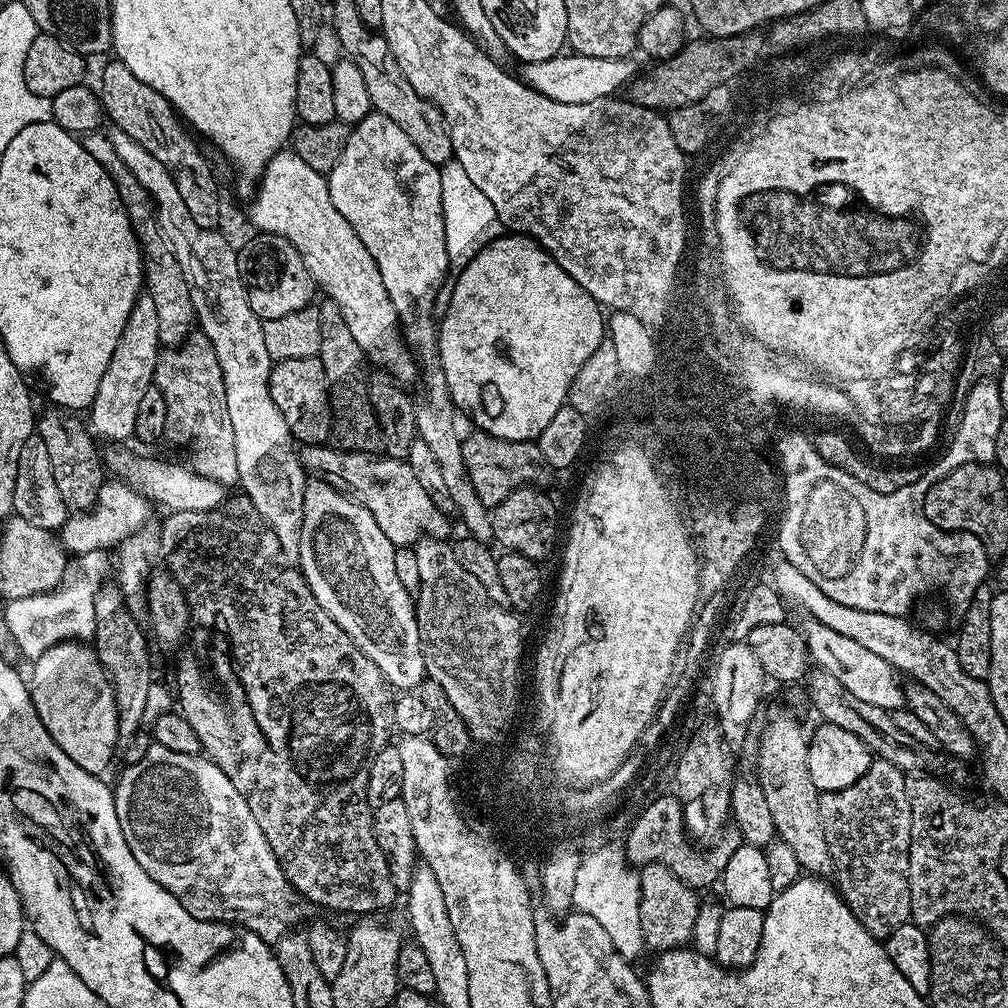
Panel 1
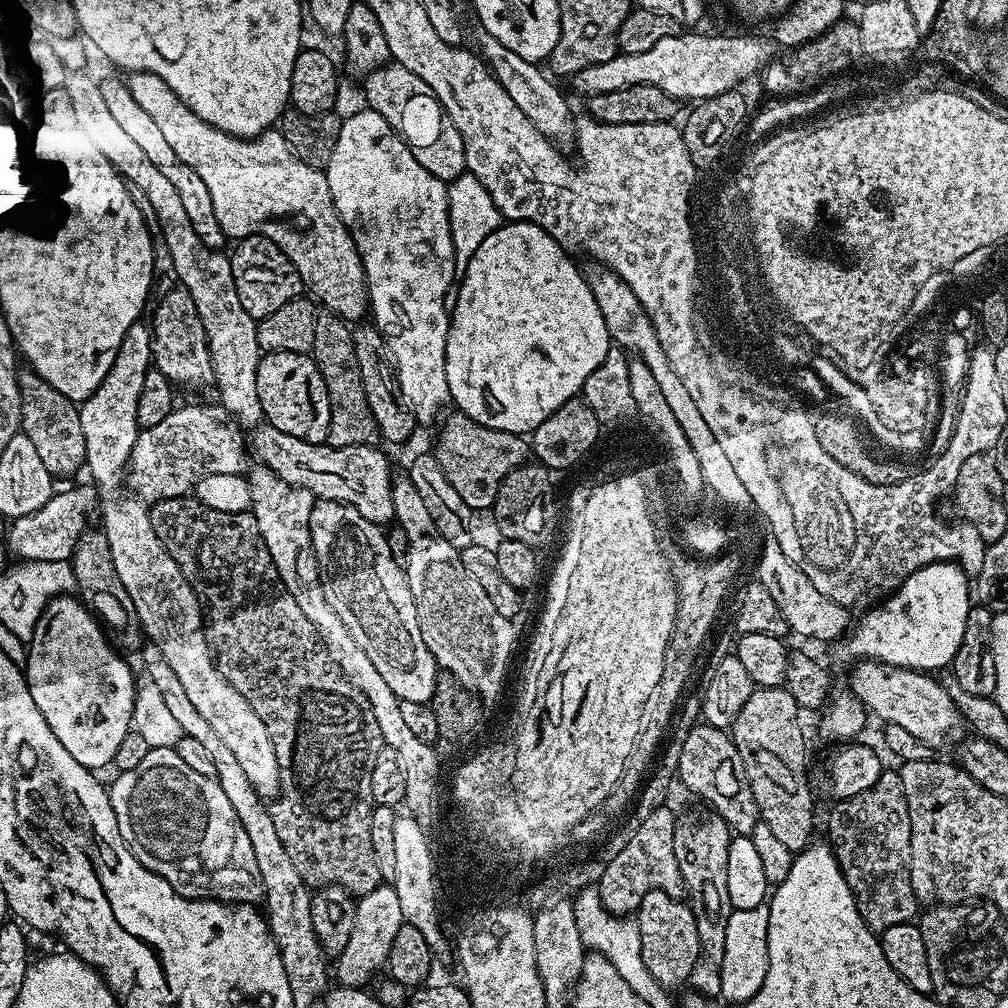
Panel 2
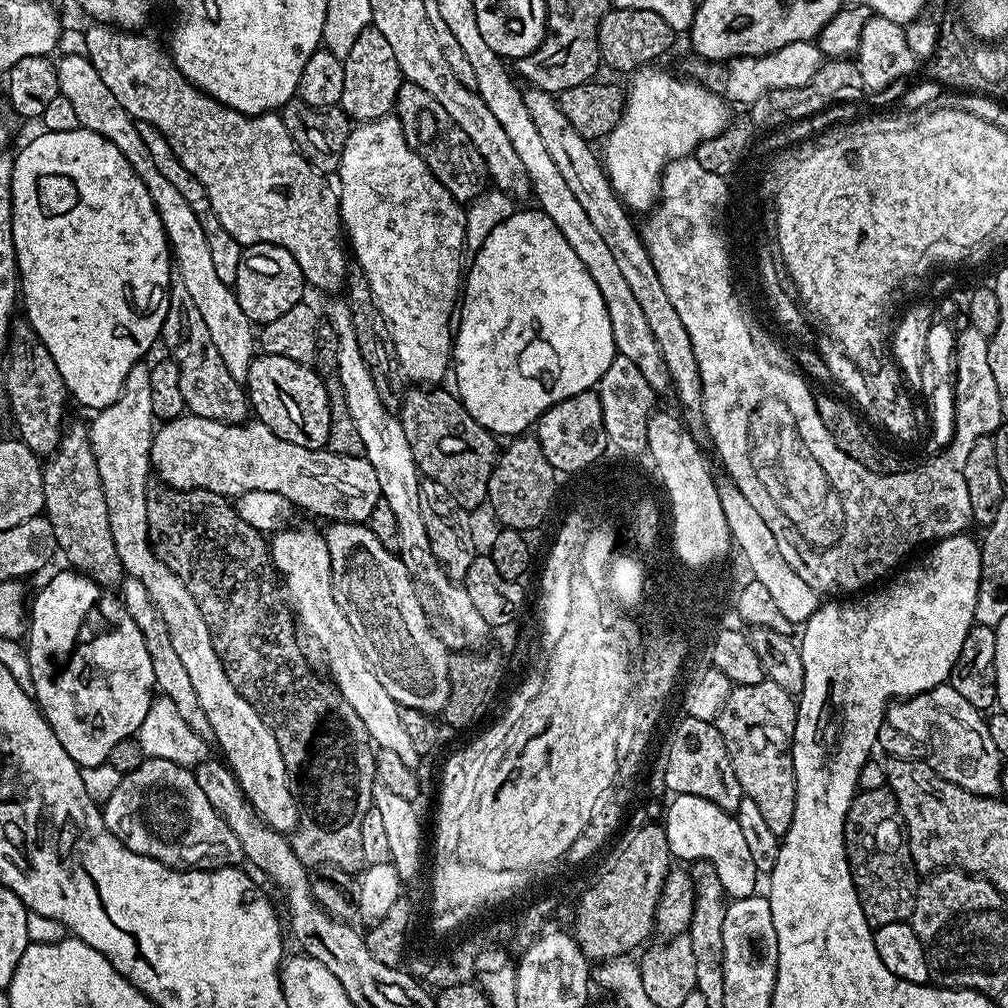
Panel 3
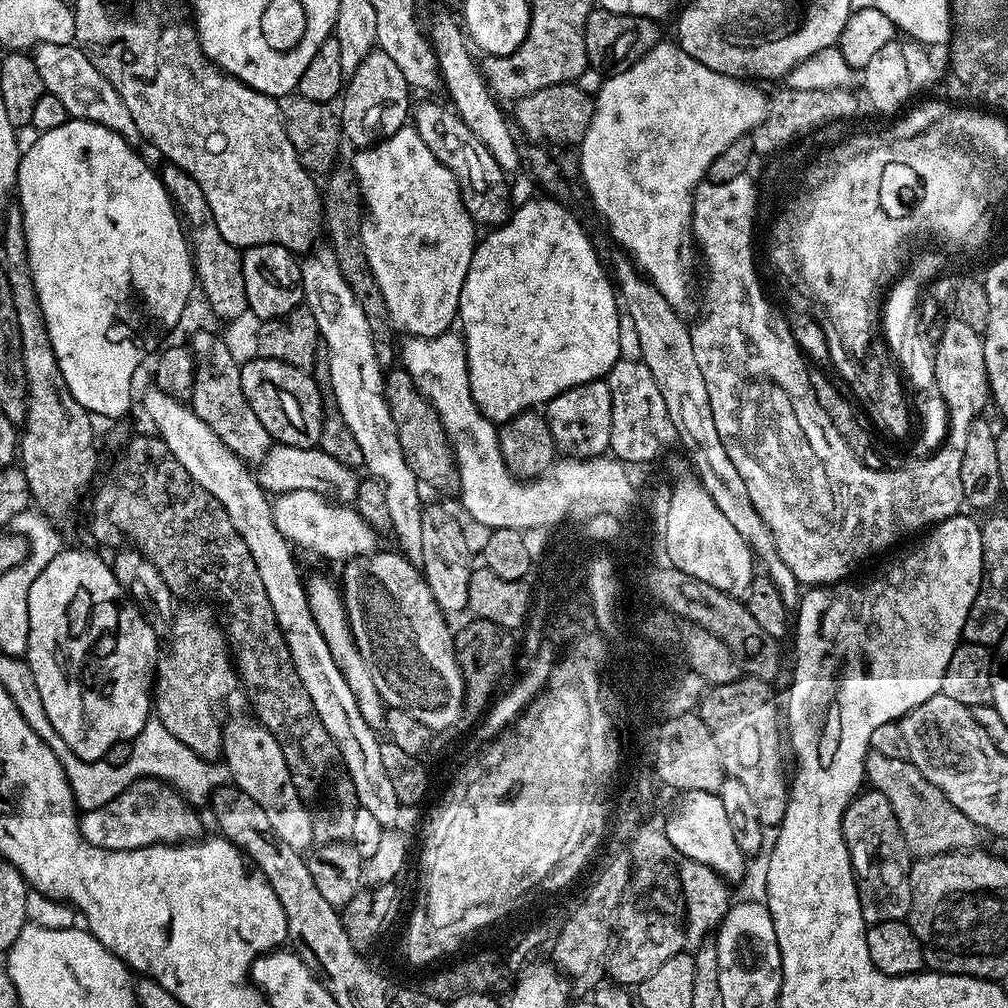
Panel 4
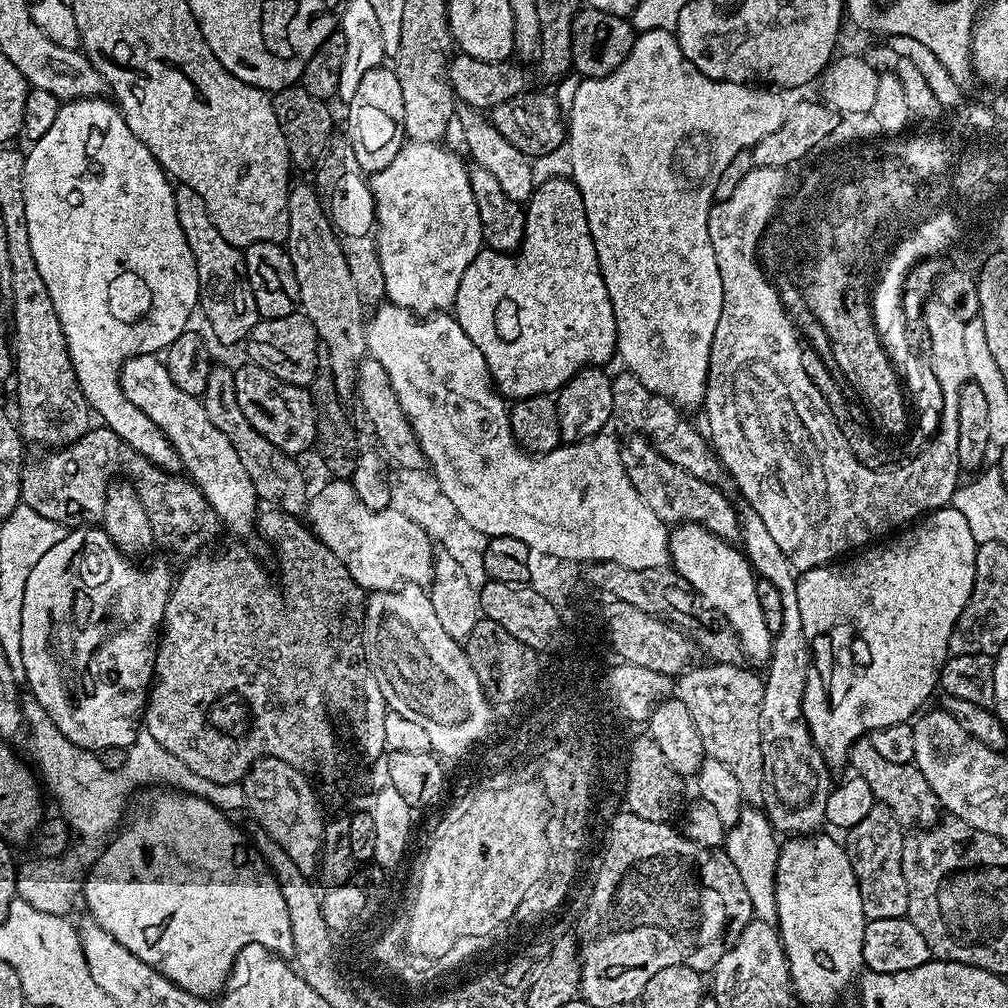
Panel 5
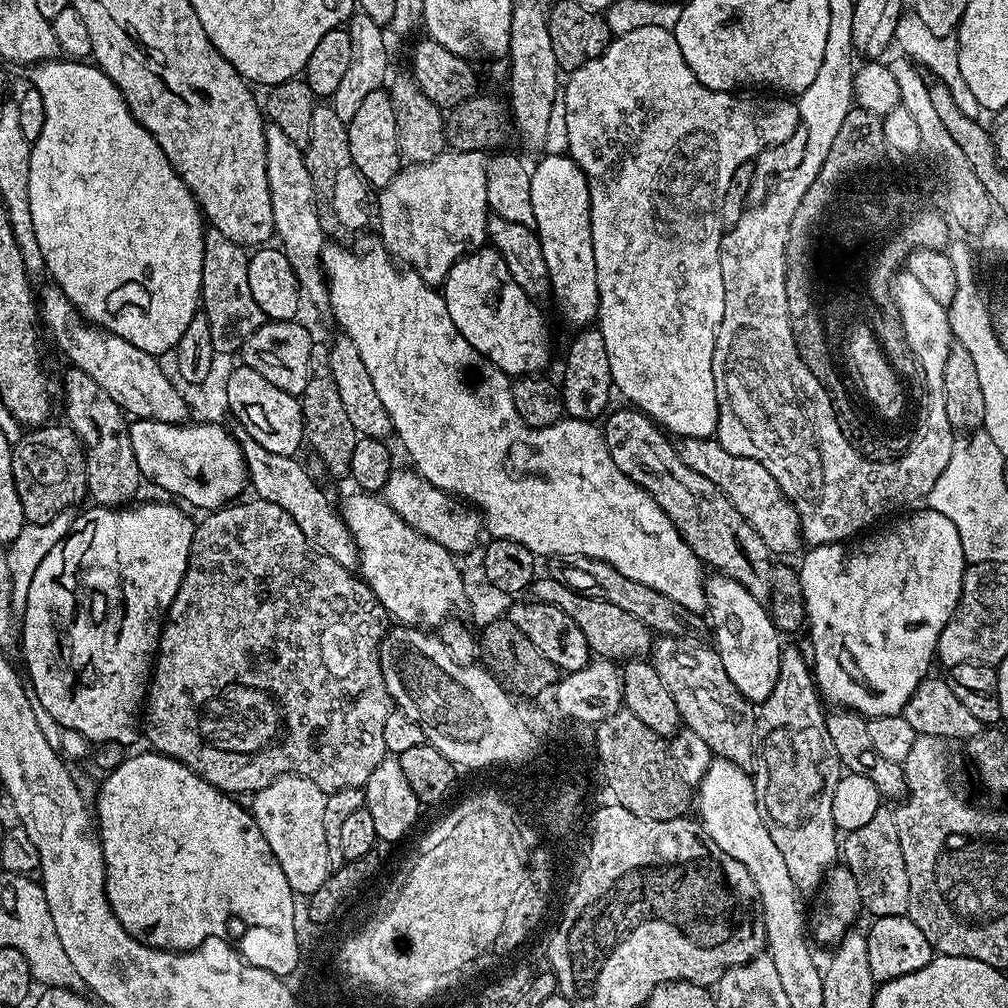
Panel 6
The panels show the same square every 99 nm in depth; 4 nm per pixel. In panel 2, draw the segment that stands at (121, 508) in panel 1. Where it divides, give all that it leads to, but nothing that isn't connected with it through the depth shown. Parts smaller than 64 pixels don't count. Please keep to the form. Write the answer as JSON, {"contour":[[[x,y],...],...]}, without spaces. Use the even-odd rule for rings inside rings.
{"contour":[[[188,404],[185,408],[177,406],[162,418],[162,422],[158,422],[158,426],[143,429],[144,441],[134,446],[126,472],[127,483],[130,488],[132,484],[131,491],[139,499],[155,502],[188,496],[197,482],[207,476],[245,471],[241,425],[231,419],[223,407],[215,407],[203,408],[200,404]],[[91,487],[88,488],[72,488],[69,492],[57,491],[52,499],[46,502],[46,506],[42,506],[42,510],[30,516],[15,517],[11,521],[12,529],[8,532],[9,550],[14,555],[21,556],[19,559],[24,562],[71,561],[76,545],[80,543],[80,537],[89,527],[88,515],[98,508],[97,493]]]}

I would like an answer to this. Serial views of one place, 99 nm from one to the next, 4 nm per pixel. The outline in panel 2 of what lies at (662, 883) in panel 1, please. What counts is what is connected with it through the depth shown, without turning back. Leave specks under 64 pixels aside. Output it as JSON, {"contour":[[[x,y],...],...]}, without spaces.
{"contour":[[[655,888],[641,898],[634,923],[638,926],[638,934],[642,938],[642,962],[646,962],[646,970],[654,978],[654,982],[669,990],[675,990],[679,984],[687,985],[688,976],[702,959],[698,925],[694,922],[691,907],[683,899]]]}

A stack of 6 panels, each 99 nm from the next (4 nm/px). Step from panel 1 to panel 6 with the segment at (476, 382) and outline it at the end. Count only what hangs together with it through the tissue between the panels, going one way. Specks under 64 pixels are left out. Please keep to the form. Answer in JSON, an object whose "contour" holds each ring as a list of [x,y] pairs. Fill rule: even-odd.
{"contour":[[[541,155],[541,160],[537,162],[536,168],[531,169],[532,181],[530,182],[530,202],[534,206],[534,218],[536,223],[534,225],[539,237],[540,245],[542,246],[542,254],[546,258],[546,270],[552,277],[552,296],[558,298],[561,294],[561,288],[568,288],[568,302],[570,308],[566,309],[564,316],[566,319],[574,320],[588,320],[584,322],[592,322],[597,319],[600,310],[600,299],[598,298],[598,282],[596,281],[596,267],[594,266],[594,242],[592,241],[592,227],[590,226],[590,190],[588,189],[588,179],[586,174],[580,167],[572,161],[571,156],[563,155]],[[491,246],[476,249],[463,256],[450,270],[442,285],[442,295],[446,302],[446,310],[450,310],[450,318],[454,318],[454,326],[494,366],[498,366],[510,378],[519,378],[529,374],[536,374],[547,366],[547,360],[552,356],[552,348],[544,333],[548,328],[542,317],[536,313],[537,305],[532,299],[521,293],[518,282],[510,278],[504,271],[502,258],[496,255],[496,249]]]}

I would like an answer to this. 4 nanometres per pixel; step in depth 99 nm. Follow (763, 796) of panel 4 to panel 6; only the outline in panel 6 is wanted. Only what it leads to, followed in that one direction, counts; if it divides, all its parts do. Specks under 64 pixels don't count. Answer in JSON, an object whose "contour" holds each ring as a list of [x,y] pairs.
{"contour":[[[684,634],[678,636],[661,635],[653,643],[650,663],[658,670],[658,678],[662,678],[666,690],[670,690],[670,695],[674,698],[674,706],[678,706],[678,714],[683,727],[698,734],[712,751],[713,757],[729,760],[741,766],[748,766],[748,763],[751,765],[758,752],[757,709],[751,700],[747,700],[736,689],[734,682],[730,682],[730,677],[726,674],[726,666],[722,666],[722,658],[716,653],[715,647],[708,645],[707,648],[706,645],[699,644],[700,642],[699,639],[689,638]]]}

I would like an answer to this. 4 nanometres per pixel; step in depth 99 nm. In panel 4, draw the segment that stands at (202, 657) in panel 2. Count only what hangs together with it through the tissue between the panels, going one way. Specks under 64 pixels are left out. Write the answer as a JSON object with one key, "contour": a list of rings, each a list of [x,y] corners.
{"contour":[[[236,720],[223,729],[222,760],[232,771],[231,783],[262,806],[271,829],[282,843],[292,846],[298,853],[307,853],[314,844],[310,814],[290,778],[286,758],[282,758],[282,746],[278,746],[274,734],[270,734],[263,724],[249,720]]]}

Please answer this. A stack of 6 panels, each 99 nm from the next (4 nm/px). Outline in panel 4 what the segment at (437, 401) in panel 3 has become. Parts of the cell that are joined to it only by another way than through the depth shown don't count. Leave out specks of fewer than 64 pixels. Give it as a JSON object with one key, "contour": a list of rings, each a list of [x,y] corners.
{"contour":[[[396,366],[392,370],[392,373],[389,371],[384,377],[384,398],[390,408],[390,418],[394,418],[398,442],[402,442],[402,454],[410,470],[414,470],[421,485],[428,487],[429,484],[436,492],[455,493],[460,479],[456,473],[456,462],[452,458],[448,437],[440,425],[440,415],[416,389],[416,384],[404,367]]]}

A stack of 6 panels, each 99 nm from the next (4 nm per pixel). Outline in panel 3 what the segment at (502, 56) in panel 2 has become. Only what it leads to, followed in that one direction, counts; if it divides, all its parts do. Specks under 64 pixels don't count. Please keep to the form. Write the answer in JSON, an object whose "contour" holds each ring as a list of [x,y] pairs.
{"contour":[[[531,86],[523,89],[526,110],[530,110],[530,118],[534,118],[534,126],[538,126],[538,135],[542,137],[542,143],[546,145],[546,151],[550,159],[558,166],[563,180],[570,185],[574,198],[578,198],[580,205],[586,209],[591,224],[597,228],[598,234],[602,234],[606,246],[618,261],[634,298],[638,298],[638,306],[642,306],[642,314],[646,314],[646,322],[658,342],[658,350],[662,350],[664,365],[668,376],[672,379],[672,388],[684,407],[682,416],[689,425],[704,424],[704,399],[700,386],[698,364],[694,358],[694,350],[690,342],[690,334],[686,334],[686,326],[682,326],[682,318],[678,318],[678,310],[666,298],[666,290],[662,290],[662,282],[654,270],[654,262],[650,258],[648,248],[638,228],[632,225],[633,217],[629,209],[624,207],[620,197],[612,189],[608,176],[604,173],[601,157],[593,145],[574,126],[570,126],[570,120],[566,114],[562,114],[560,101],[555,95],[541,88]]]}

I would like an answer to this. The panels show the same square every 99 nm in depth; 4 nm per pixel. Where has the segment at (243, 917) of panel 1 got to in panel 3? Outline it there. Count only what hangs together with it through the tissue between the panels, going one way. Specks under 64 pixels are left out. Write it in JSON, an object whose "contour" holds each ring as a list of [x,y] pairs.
{"contour":[[[146,758],[136,770],[121,777],[114,794],[103,803],[102,811],[107,829],[128,849],[152,857],[168,868],[190,870],[202,861],[236,866],[243,861],[238,838],[185,765]]]}

